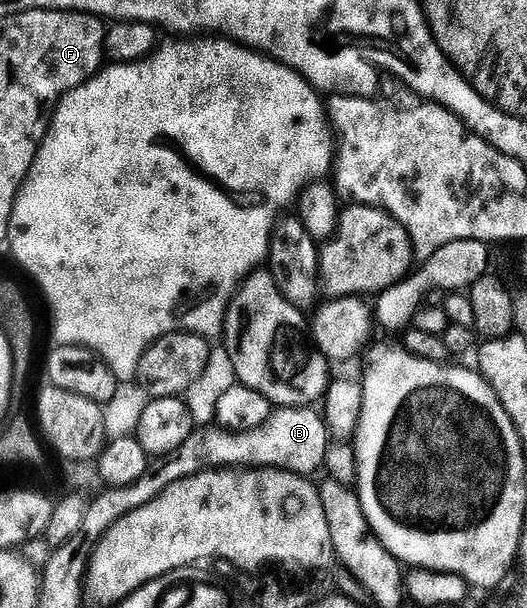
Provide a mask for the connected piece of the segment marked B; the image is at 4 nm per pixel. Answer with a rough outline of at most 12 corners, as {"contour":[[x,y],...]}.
{"contour":[[314,405],[280,406],[257,430],[200,425],[160,466],[90,501],[98,544],[169,484],[212,468],[315,476],[329,431]]}

